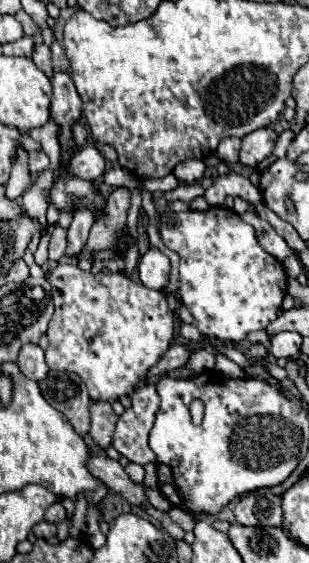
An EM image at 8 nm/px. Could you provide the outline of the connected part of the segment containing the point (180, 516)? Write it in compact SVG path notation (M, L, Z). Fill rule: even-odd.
M171 508L169 510L169 514L171 514L171 518L185 530L185 532L189 532L189 530L193 530L193 526L195 526L195 520L191 518L191 514L189 512L185 512L185 510L181 510L181 508Z

